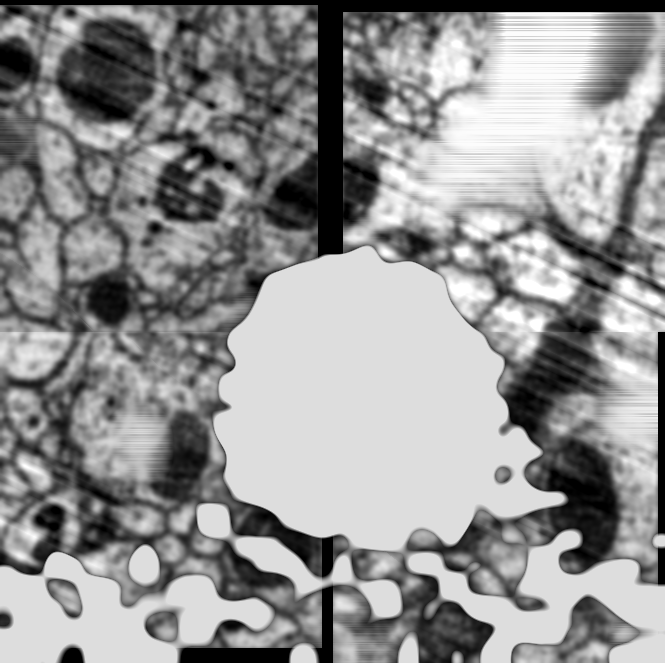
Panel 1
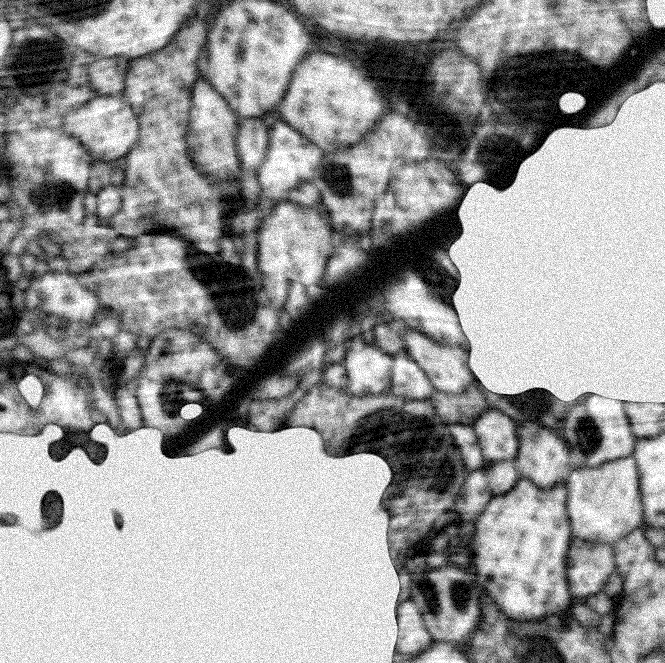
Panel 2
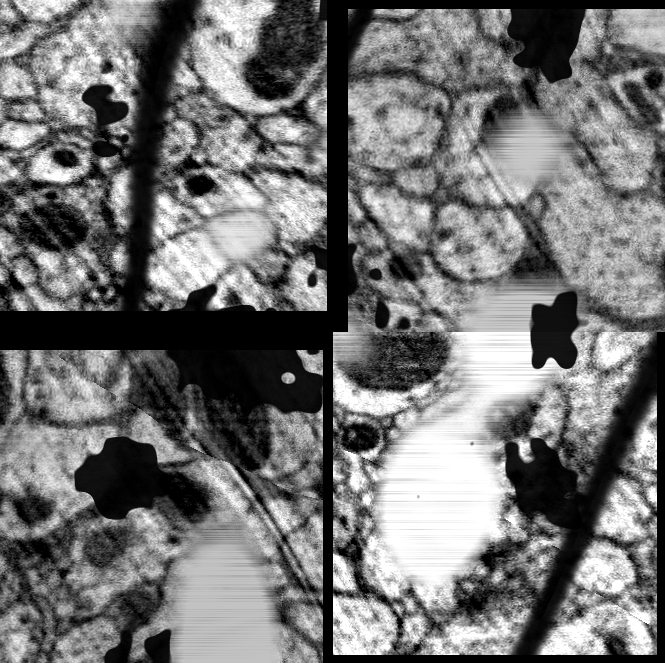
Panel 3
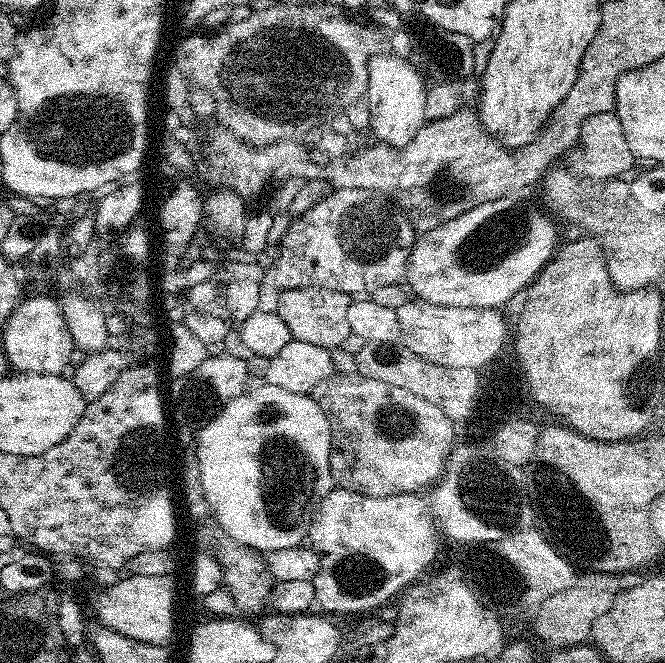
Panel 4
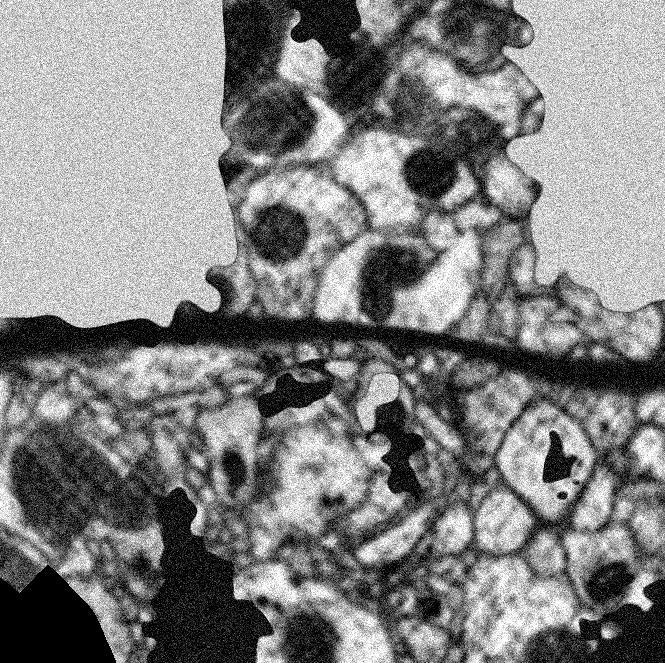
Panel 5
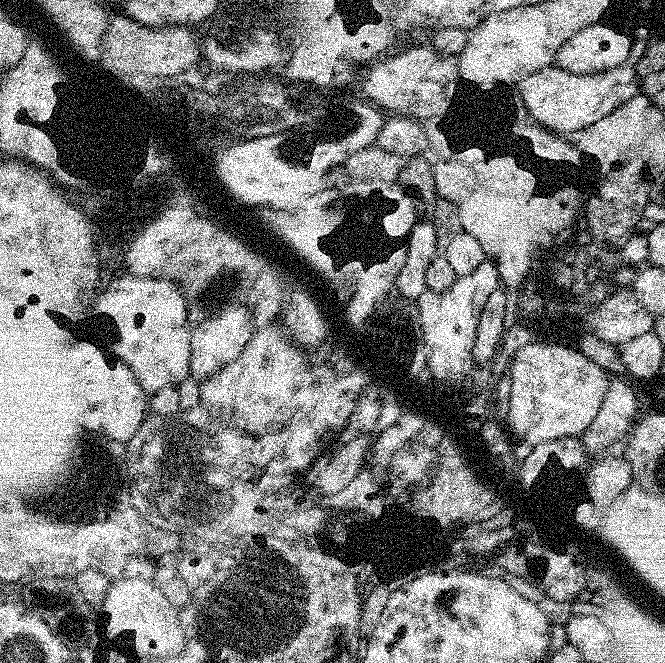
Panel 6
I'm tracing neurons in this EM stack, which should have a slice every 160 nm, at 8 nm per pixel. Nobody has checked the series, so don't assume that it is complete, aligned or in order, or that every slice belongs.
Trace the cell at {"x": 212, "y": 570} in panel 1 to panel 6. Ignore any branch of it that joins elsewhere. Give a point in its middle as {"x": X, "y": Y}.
{"x": 454, "y": 181}

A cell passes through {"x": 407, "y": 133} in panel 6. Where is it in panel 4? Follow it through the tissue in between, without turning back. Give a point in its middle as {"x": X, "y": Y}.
{"x": 293, "y": 597}

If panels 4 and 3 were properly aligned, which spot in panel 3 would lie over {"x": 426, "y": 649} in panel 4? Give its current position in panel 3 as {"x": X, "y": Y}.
{"x": 96, "y": 577}

